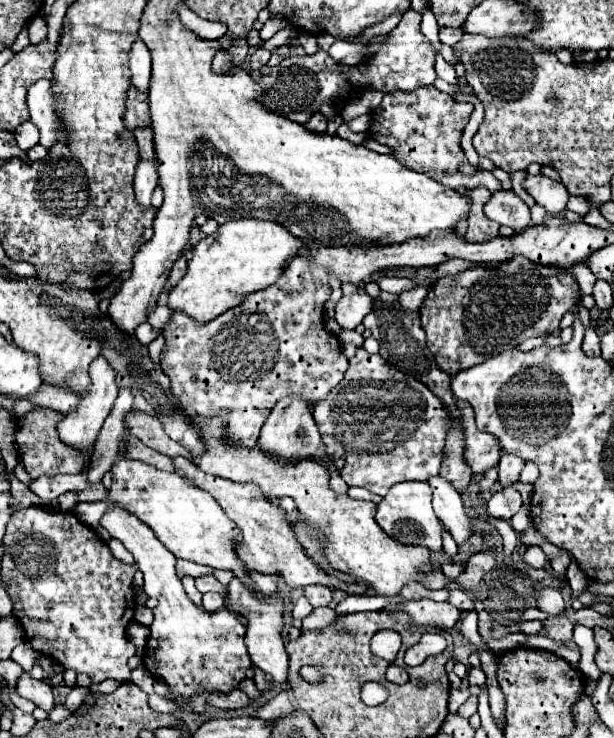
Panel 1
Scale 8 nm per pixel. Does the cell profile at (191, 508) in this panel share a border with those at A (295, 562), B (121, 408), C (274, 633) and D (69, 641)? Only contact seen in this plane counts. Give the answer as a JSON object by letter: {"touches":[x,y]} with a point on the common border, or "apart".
{"A":{"touches":[222,510]},"B":{"touches":[114,461]},"C":{"touches":[243,582]},"D":{"touches":[82,522]}}

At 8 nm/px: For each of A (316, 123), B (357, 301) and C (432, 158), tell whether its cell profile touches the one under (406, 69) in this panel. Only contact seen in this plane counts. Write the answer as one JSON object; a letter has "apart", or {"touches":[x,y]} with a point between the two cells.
{"A":{"touches":[310,117]},"B":"apart","C":{"touches":[406,91]}}

